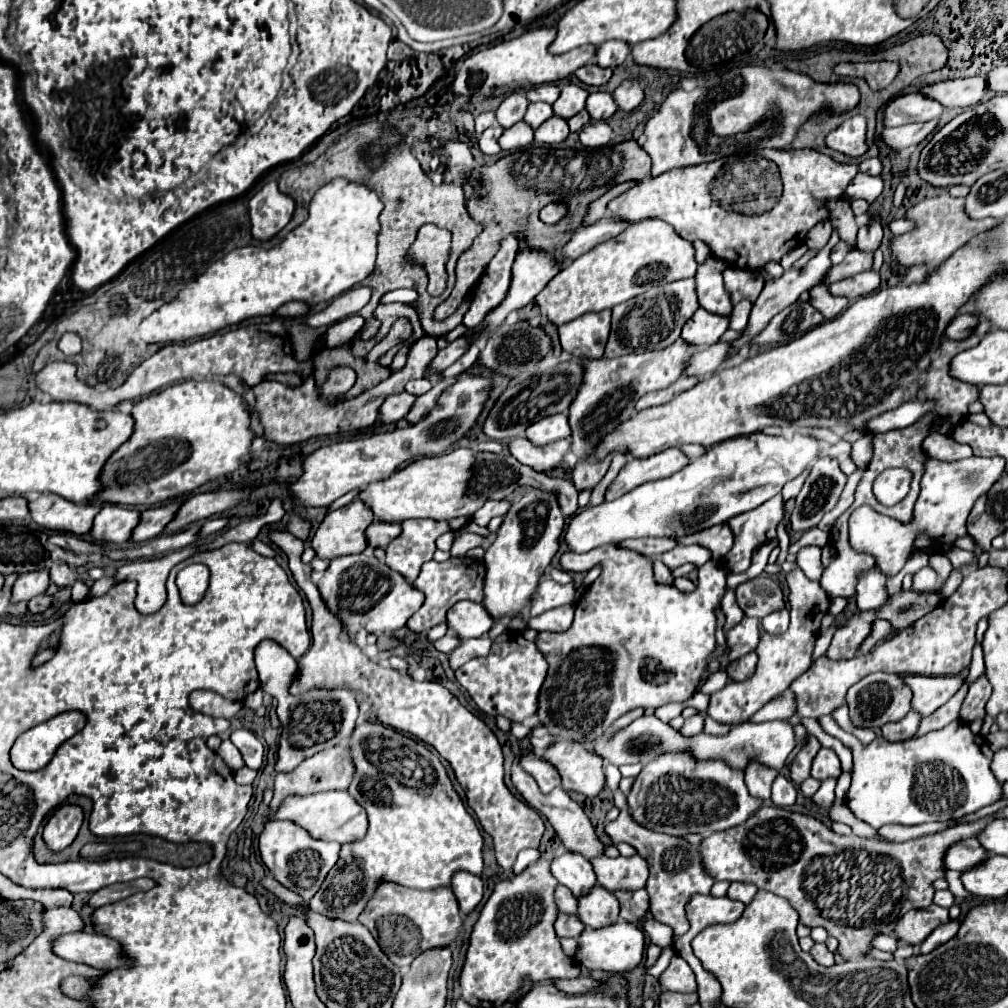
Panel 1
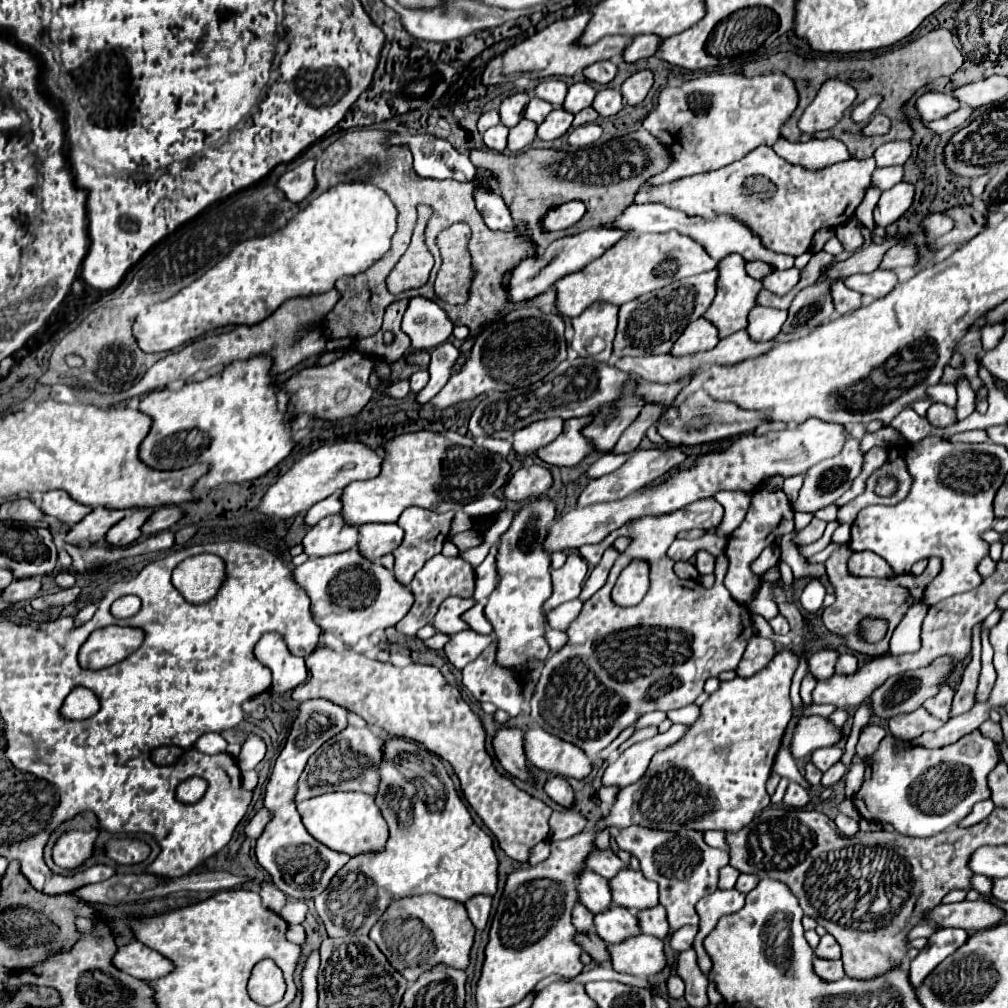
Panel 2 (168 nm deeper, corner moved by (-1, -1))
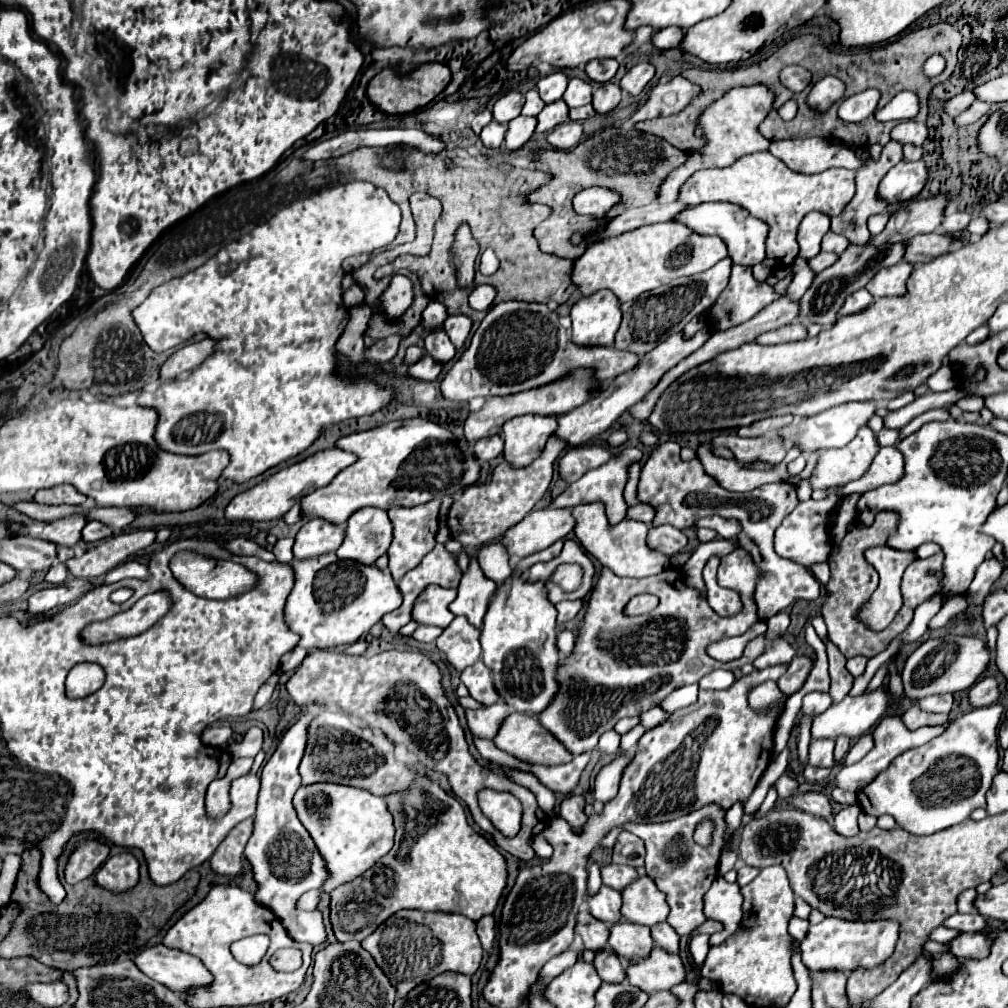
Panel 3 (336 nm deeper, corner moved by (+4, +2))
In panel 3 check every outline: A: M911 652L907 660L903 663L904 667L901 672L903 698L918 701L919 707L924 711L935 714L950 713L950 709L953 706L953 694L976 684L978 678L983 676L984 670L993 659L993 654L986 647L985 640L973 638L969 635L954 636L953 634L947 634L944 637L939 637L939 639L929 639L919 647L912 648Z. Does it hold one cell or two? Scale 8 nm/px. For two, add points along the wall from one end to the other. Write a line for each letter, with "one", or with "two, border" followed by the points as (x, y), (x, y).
A: two, border (952, 694), (950, 692), (931, 694), (923, 696), (918, 701)

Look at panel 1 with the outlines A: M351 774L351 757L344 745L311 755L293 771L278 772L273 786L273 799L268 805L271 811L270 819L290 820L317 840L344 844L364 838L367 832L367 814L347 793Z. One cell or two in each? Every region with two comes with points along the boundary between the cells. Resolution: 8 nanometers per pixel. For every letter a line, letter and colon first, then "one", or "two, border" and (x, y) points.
A: two, border (346, 790), (331, 789), (310, 794), (290, 794), (279, 804), (272, 815)

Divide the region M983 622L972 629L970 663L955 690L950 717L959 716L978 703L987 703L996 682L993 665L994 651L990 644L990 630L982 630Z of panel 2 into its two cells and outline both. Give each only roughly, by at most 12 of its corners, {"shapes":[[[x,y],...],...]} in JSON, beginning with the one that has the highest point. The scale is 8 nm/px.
{"shapes":[[[981,624],[972,629],[970,663],[955,690],[950,717],[978,704]],[[982,630],[982,670],[976,699],[987,703],[996,682],[990,630]]]}

